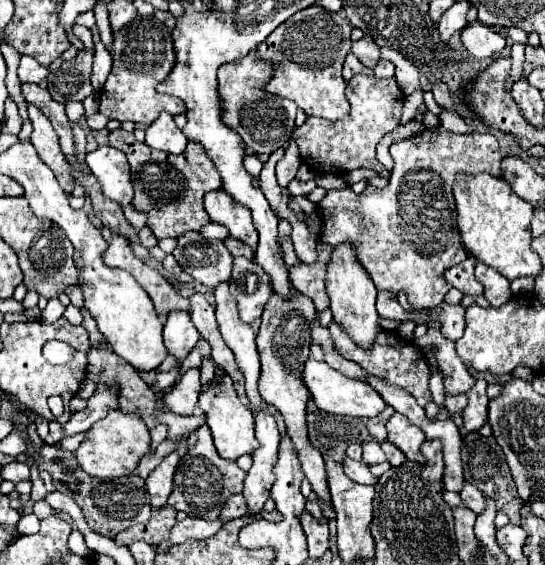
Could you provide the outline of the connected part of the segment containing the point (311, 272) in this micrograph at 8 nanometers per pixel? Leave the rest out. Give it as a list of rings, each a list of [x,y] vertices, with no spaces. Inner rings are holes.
[[[441,125],[433,127],[433,129],[425,129],[423,133],[409,137],[405,141],[393,143],[391,157],[393,157],[395,165],[393,165],[393,173],[391,173],[391,179],[385,189],[367,187],[365,193],[355,195],[347,187],[341,191],[329,191],[327,197],[319,203],[321,221],[323,221],[323,231],[317,241],[319,259],[315,265],[299,263],[289,269],[289,277],[291,277],[293,287],[299,293],[307,295],[315,303],[315,309],[319,313],[329,307],[329,297],[325,293],[325,281],[323,281],[325,279],[325,265],[331,257],[333,247],[337,243],[341,243],[343,239],[353,239],[353,241],[361,243],[357,257],[363,263],[363,267],[367,269],[367,273],[371,275],[371,279],[379,291],[383,291],[383,289],[393,291],[393,293],[405,291],[407,299],[415,311],[435,309],[443,301],[447,291],[451,289],[451,285],[447,285],[447,281],[443,279],[443,271],[447,267],[453,267],[453,265],[461,263],[463,259],[467,259],[467,253],[463,249],[461,235],[457,229],[457,221],[455,221],[455,201],[453,201],[453,193],[451,193],[455,175],[485,171],[495,177],[501,177],[501,161],[503,161],[501,151],[499,151],[499,143],[493,135],[489,135],[489,133],[457,135],[457,133],[447,131]]]

